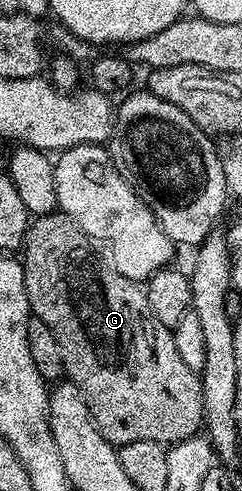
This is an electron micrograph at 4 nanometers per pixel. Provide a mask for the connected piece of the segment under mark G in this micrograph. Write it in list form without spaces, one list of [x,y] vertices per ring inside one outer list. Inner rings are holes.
[[[61,211],[34,217],[26,231],[22,270],[30,312],[56,335],[65,376],[80,387],[96,427],[115,447],[140,439],[173,443],[199,436],[204,415],[199,370],[188,367],[188,363],[180,359],[173,332],[156,320],[152,307],[148,307],[145,288],[117,273],[104,260],[103,254],[94,249],[97,249],[95,242]]]

